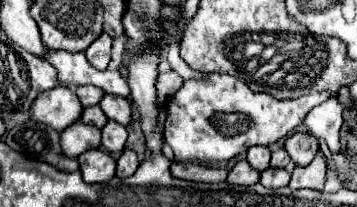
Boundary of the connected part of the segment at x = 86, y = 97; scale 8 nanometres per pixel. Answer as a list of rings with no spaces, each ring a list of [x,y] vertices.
[[[87,84],[87,86],[77,86],[75,94],[77,94],[77,98],[81,100],[83,106],[93,106],[93,104],[99,104],[99,100],[103,96],[103,90],[97,88],[97,86]]]

